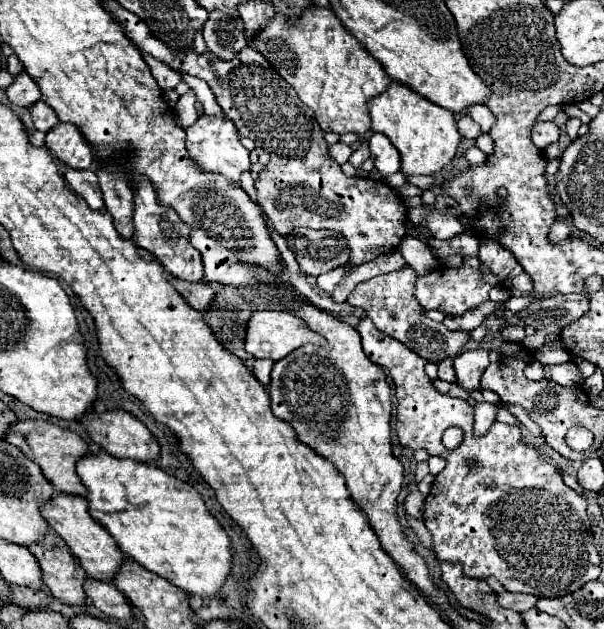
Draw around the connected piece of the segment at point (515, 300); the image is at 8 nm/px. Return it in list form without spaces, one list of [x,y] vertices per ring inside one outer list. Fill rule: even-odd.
[[[521,295],[521,297],[511,297],[509,301],[505,301],[505,309],[509,309],[509,311],[521,311],[521,309],[525,309],[529,303],[533,303],[533,301],[537,301],[537,299],[533,299],[533,297],[529,297],[529,295]]]

